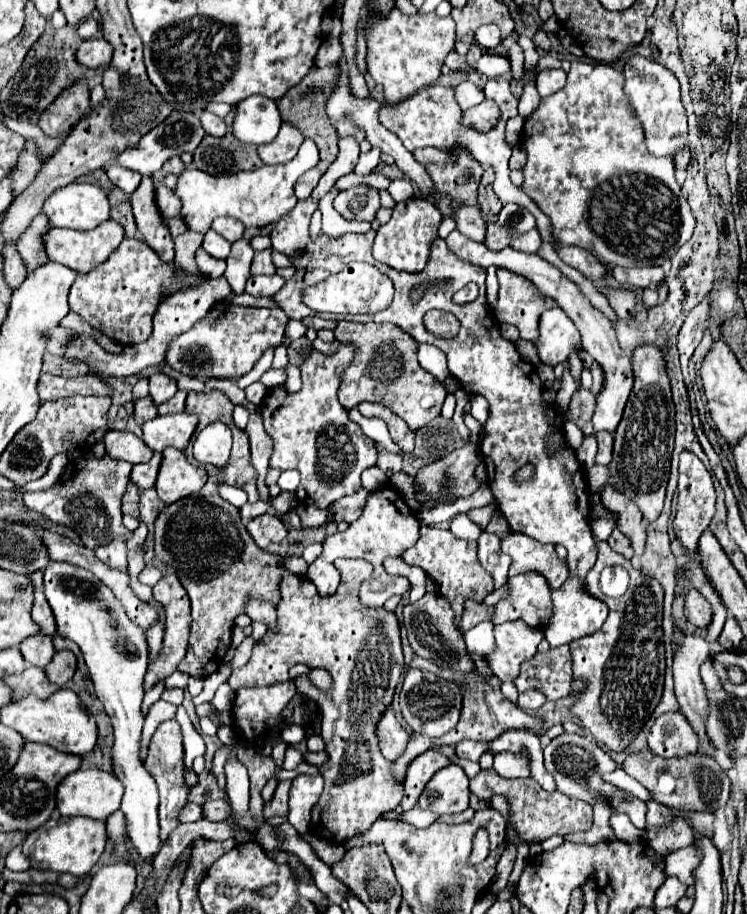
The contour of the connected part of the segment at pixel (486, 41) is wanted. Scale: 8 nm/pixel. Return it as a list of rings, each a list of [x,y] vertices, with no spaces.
[[[488,24],[488,26],[482,26],[476,30],[476,42],[486,48],[496,48],[500,44],[500,40],[502,40],[500,28],[494,24]]]

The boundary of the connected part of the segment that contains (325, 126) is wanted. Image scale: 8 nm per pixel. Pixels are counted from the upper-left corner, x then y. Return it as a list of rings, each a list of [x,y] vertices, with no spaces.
[[[318,70],[318,72],[310,72],[300,84],[296,84],[294,88],[290,88],[290,92],[286,92],[286,96],[280,98],[278,104],[278,110],[280,110],[280,116],[284,122],[290,122],[294,124],[302,134],[304,138],[312,138],[320,150],[320,162],[316,168],[312,168],[310,172],[303,174],[296,182],[294,190],[296,190],[296,196],[302,200],[306,196],[310,196],[312,188],[316,187],[320,176],[326,172],[326,168],[336,160],[338,156],[338,134],[336,134],[336,128],[334,124],[328,120],[326,112],[324,112],[324,102],[326,102],[326,92],[330,92],[334,86],[334,76],[324,72],[324,70]]]

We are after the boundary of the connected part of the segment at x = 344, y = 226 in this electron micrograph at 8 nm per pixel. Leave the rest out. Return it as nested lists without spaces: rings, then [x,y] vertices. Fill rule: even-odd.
[[[332,187],[332,190],[319,202],[318,209],[322,215],[322,232],[328,238],[340,238],[346,232],[362,233],[370,230],[370,223],[342,220],[342,216],[334,210],[332,203],[339,191],[338,188]]]

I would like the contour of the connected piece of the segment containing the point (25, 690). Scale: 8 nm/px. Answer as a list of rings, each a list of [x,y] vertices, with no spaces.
[[[28,666],[24,672],[20,674],[12,674],[4,678],[4,684],[10,686],[12,690],[12,700],[20,700],[28,694],[34,694],[38,698],[48,698],[56,688],[56,684],[50,684],[44,676],[42,668],[34,668]]]

